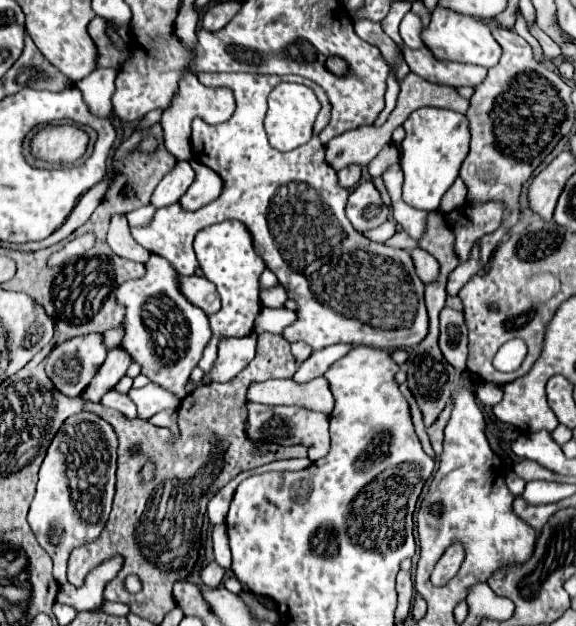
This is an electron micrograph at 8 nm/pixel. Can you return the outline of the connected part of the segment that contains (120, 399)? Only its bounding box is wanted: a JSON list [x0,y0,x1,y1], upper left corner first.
[102,390,136,418]

